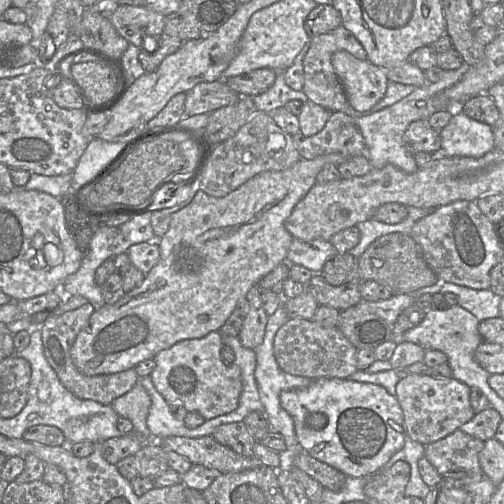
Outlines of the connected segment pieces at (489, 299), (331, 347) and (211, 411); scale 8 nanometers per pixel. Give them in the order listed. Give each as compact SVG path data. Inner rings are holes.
M438 278L432 286L423 287L410 295L416 300L422 294L453 293L458 296L458 305L472 313L478 321L500 316L502 297L495 294L490 288L478 290L457 285Z
M291 318L277 331L274 354L281 369L289 374L319 378L348 378L358 370L358 349L336 327L324 327L313 319Z
M212 331L202 338L181 340L161 350L153 358L156 366L150 374L157 391L171 403L182 403L188 412L198 412L206 420L234 411L242 391L240 367L226 364L221 356L223 337Z

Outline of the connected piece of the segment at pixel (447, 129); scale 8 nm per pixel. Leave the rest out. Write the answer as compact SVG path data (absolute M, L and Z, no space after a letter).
M453 110L449 123L440 131L441 149L446 156L480 157L495 148L493 128L476 121L461 110Z

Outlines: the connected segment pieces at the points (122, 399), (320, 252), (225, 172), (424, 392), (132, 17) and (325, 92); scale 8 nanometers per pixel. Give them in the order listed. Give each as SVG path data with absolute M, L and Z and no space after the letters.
M139 382L130 391L115 399L111 406L119 416L132 422L134 426L132 432L135 432L142 441L142 446L144 441L156 442L147 426L151 398L147 390Z
M293 238L285 261L291 265L302 265L313 273L320 273L326 261L337 253L329 241L323 239L303 241Z
M257 111L236 134L214 146L203 172L191 185L186 200L170 208L151 211L151 226L156 238L160 239L167 232L172 214L187 206L198 191L217 198L224 197L254 176L270 170L285 170L300 159L293 137L277 126L269 113Z
M411 373L402 375L396 385L396 398L401 406L406 434L414 441L428 445L446 437L475 416L470 404L471 388L451 378L434 378Z
M119 5L110 21L124 39L139 47L144 35L163 33L165 18L144 6Z
M342 25L328 33L311 37L309 50L303 59L304 84L302 91L309 100L324 107L329 112L343 112L343 108L349 105L346 93L331 63L333 53L340 50L352 54L359 60L367 60L367 53L362 44Z

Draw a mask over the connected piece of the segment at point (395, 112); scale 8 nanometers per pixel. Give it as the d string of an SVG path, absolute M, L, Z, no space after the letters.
M463 63L458 69L445 71L443 77L435 83L427 83L416 89L405 98L377 112L354 118L366 145L366 158L372 168L381 169L386 165L393 165L405 173L414 173L418 166L404 145L403 137L408 126L416 120L428 120L435 112L454 109L460 104L451 104L443 91L453 86L470 66Z

